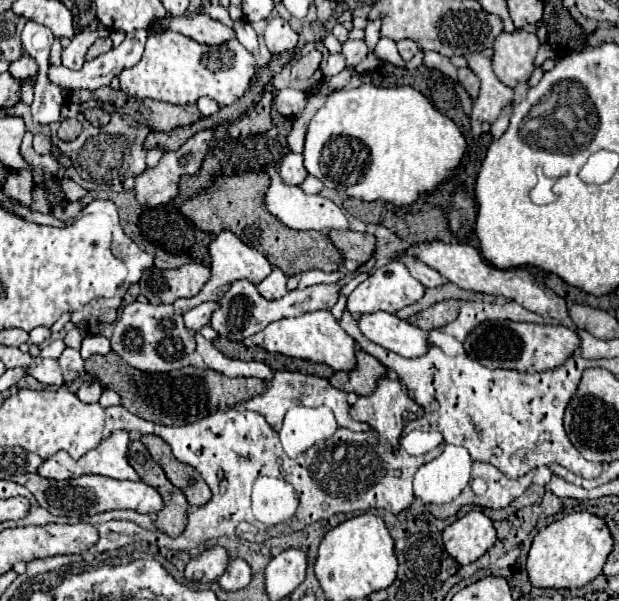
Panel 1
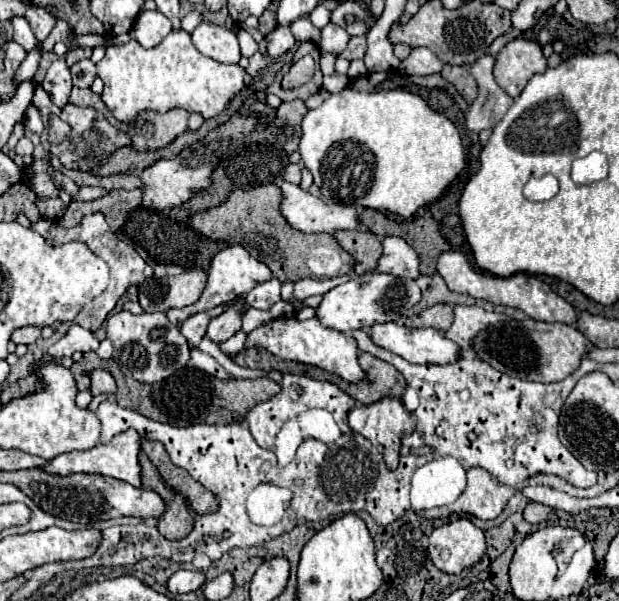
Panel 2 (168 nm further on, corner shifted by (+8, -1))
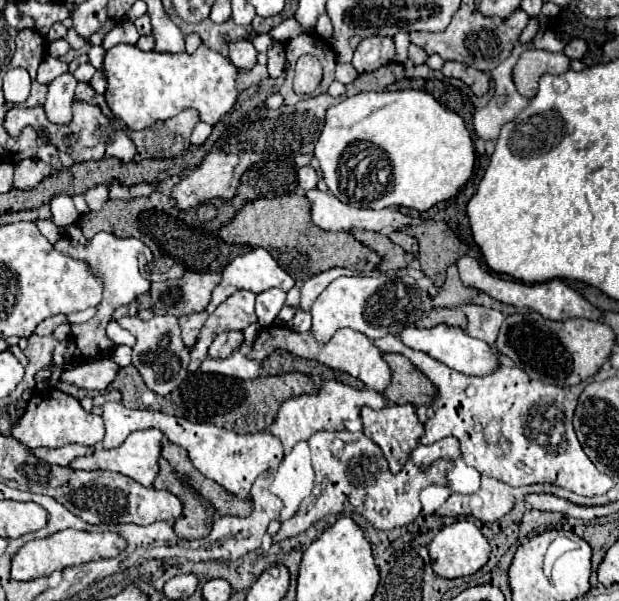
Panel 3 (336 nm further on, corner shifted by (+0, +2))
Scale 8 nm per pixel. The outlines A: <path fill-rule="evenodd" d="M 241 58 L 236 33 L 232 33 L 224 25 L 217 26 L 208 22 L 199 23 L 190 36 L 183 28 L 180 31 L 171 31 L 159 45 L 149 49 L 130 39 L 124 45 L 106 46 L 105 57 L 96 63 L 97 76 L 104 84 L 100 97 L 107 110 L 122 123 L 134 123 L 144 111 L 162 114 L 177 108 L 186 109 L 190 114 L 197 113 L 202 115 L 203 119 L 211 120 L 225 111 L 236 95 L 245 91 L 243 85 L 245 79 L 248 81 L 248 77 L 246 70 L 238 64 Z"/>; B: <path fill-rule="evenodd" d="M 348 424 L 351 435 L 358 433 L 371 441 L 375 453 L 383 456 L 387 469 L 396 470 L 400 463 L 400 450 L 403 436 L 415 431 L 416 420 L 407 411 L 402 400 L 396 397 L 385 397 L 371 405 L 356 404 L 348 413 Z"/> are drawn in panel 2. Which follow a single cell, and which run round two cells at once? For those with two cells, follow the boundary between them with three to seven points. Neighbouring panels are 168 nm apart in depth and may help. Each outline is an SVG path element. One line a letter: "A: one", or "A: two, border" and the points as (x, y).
A: two, border (190, 36), (194, 45), (206, 56), (210, 56), (220, 62), (237, 64)
B: one

